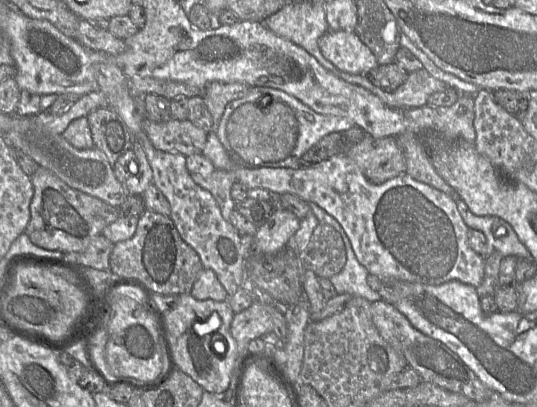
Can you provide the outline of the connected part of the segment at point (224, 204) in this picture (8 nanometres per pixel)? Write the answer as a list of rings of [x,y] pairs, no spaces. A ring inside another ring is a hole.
[[[216,169],[207,178],[197,173],[192,173],[191,177],[197,185],[213,195],[224,220],[230,222],[230,215],[235,209],[235,202],[231,197],[231,188],[237,182],[234,173]]]

